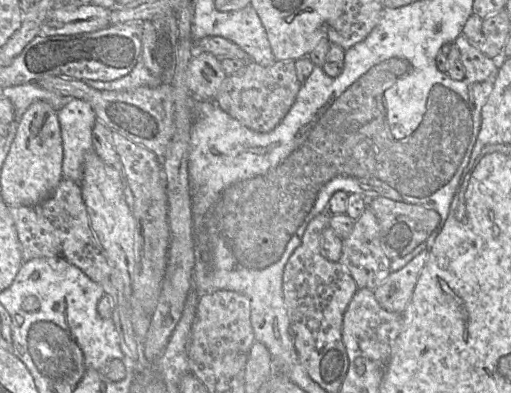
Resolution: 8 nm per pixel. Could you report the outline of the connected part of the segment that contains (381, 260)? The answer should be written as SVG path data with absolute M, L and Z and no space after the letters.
M369 206L355 220L351 234L342 243L342 254L339 262L347 269L359 288L375 290L388 278L391 273L391 261L382 249L379 223Z

